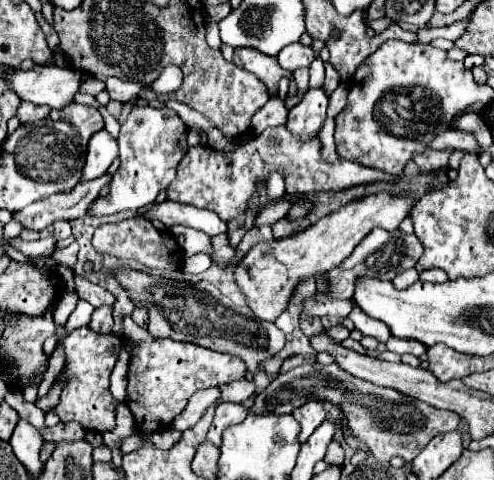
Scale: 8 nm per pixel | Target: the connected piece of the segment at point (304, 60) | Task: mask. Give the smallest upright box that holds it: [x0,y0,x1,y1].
[277,43,315,71]

